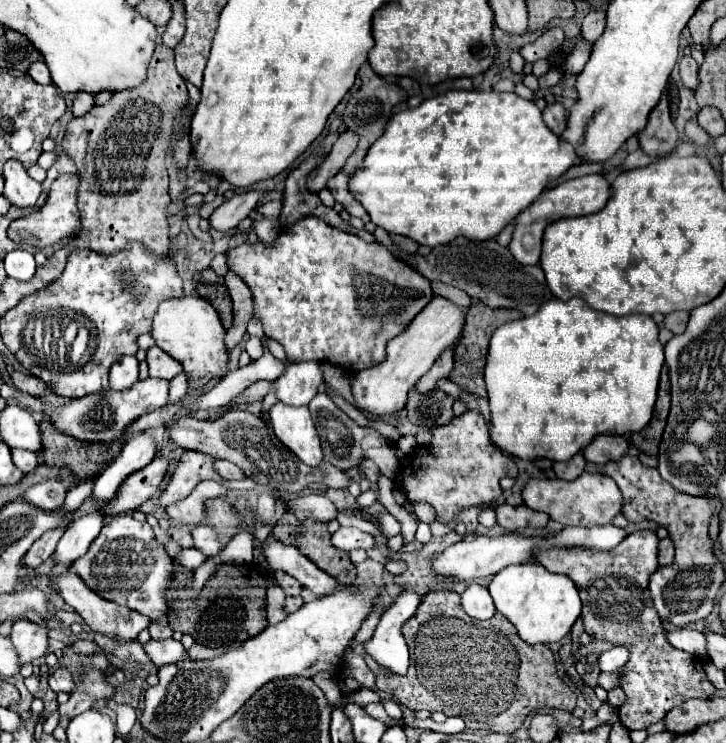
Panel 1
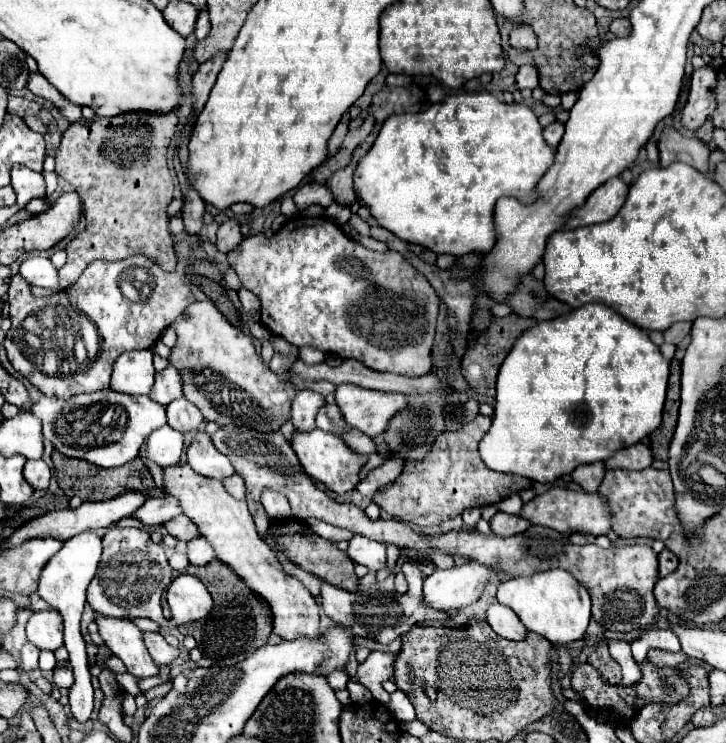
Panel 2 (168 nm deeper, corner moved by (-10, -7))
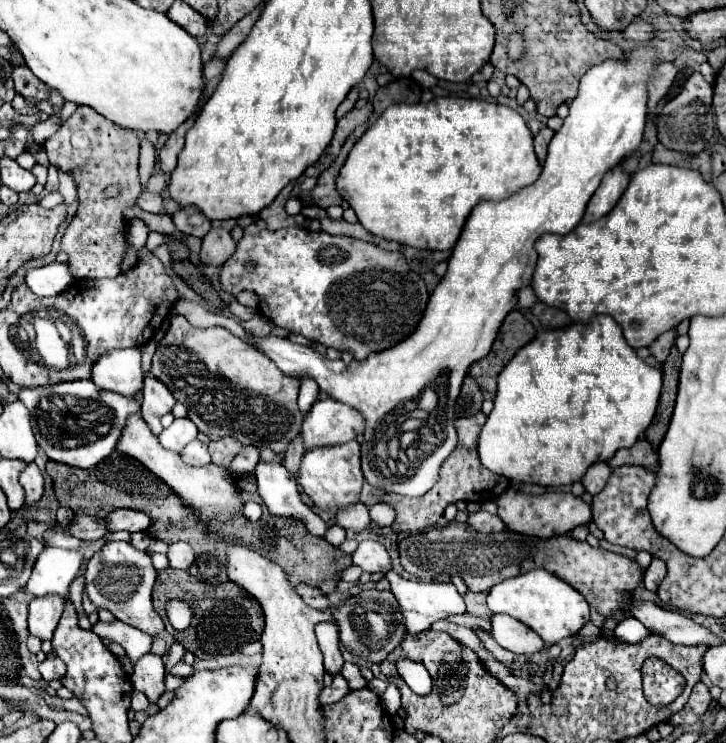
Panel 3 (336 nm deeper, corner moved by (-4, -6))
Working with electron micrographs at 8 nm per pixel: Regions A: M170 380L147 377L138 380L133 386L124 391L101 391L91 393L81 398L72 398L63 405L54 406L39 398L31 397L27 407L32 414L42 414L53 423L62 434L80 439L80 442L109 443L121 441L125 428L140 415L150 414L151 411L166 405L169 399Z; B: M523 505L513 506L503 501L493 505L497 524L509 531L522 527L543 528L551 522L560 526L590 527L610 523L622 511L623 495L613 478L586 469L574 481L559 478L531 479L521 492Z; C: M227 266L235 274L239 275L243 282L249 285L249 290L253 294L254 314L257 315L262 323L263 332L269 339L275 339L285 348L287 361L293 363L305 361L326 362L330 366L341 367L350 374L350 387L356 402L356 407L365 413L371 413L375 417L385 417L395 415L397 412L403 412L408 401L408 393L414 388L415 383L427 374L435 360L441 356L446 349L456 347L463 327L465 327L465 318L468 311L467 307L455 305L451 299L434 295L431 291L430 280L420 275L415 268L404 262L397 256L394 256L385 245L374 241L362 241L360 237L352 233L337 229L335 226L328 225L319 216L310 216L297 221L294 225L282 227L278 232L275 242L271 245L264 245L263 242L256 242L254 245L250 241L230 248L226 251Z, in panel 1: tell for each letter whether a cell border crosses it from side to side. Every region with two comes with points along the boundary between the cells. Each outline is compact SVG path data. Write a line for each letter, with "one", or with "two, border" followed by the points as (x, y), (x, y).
A: one
B: two, border (524, 504), (544, 512), (551, 521)
C: two, border (434, 295), (412, 321), (385, 345), (384, 359), (380, 363), (359, 370), (351, 375)

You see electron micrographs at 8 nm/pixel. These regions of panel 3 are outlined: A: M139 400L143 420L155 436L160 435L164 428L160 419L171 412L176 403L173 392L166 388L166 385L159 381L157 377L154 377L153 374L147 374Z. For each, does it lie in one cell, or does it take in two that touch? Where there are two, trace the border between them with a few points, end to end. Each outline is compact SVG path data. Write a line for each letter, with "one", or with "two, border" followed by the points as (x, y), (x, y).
A: one

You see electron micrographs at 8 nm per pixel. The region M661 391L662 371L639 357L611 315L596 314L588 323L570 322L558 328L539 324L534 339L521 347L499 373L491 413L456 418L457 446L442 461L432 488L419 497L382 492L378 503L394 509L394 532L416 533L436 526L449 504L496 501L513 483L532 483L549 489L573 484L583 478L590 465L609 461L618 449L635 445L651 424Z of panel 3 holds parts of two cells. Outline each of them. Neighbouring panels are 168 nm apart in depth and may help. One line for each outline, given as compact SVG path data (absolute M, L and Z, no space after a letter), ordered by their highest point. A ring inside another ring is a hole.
M596 314L588 323L570 322L570 325L550 328L543 324L537 325L536 335L529 343L521 347L512 360L505 365L497 377L497 390L494 395L494 406L491 413L486 416L478 438L478 456L483 467L492 473L497 473L510 479L514 484L532 483L545 486L549 489L570 485L583 478L586 469L598 462L606 462L613 457L618 449L633 447L651 424L656 413L660 394L662 391L662 371L657 367L647 365L645 360L637 354L624 337L621 327L611 315Z
M483 412L456 418L454 424L458 435L457 446L449 457L442 461L439 468L437 481L427 493L419 497L409 497L398 493L382 492L379 495L379 502L391 506L394 509L395 520L392 528L394 532L416 533L422 530L433 528L443 515L449 504L457 501L485 503L486 501L496 501L502 493L508 491L512 482L507 477L492 473L483 467L478 456L478 438L483 425L486 423L486 416Z

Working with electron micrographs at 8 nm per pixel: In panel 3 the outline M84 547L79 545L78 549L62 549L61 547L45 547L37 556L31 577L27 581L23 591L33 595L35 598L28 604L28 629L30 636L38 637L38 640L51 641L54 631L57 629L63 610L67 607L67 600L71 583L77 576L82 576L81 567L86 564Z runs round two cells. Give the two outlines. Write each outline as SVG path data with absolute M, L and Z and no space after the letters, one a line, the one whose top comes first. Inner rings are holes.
M82 545L78 549L46 546L37 556L23 591L35 598L60 596L67 601L71 583L83 575L81 567L86 564L83 552Z
M60 596L34 598L28 604L28 629L30 636L38 640L51 641L57 629L63 610L67 607L66 600Z

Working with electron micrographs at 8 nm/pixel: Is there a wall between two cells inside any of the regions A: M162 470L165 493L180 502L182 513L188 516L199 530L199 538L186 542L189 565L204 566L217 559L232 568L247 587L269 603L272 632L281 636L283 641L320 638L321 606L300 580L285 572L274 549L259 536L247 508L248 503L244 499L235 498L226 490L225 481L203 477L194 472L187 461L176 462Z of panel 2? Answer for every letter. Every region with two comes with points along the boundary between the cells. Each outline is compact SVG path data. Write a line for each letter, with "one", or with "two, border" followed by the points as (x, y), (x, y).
A: two, border (200, 536), (202, 535), (208, 541), (216, 558)

